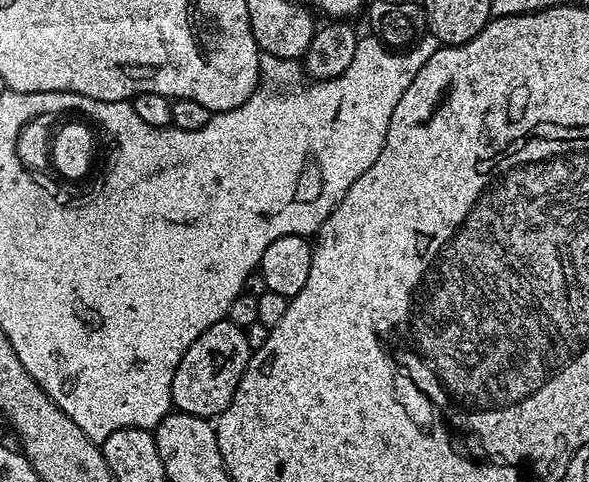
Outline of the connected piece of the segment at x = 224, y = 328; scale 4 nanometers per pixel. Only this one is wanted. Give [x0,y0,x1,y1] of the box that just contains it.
[172,319,251,418]

